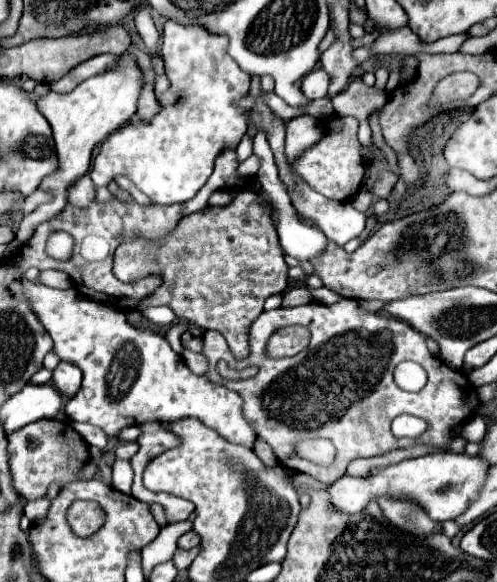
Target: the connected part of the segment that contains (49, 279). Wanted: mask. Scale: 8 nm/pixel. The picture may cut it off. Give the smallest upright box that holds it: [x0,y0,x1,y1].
[39,271,71,289]

